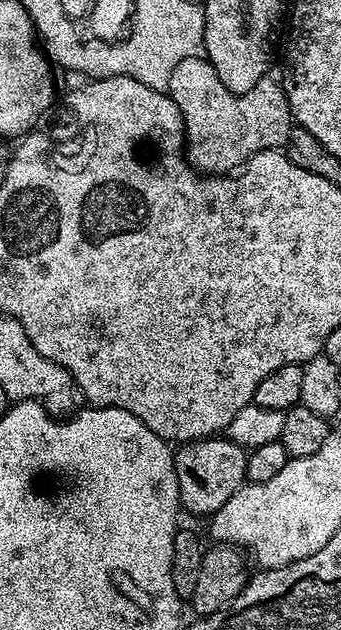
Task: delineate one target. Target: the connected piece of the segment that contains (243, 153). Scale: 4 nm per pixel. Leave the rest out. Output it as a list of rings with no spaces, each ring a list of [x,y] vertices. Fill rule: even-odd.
[[[204,56],[182,58],[182,62],[174,66],[174,74],[170,74],[166,91],[182,114],[188,162],[201,174],[228,174],[233,171],[232,164],[243,165],[244,161],[262,150],[283,149],[287,145],[290,130],[294,127],[283,83],[276,81],[275,84],[271,78],[265,78],[250,90],[239,94],[231,92],[222,78],[218,78],[218,70],[214,70],[214,66]]]

